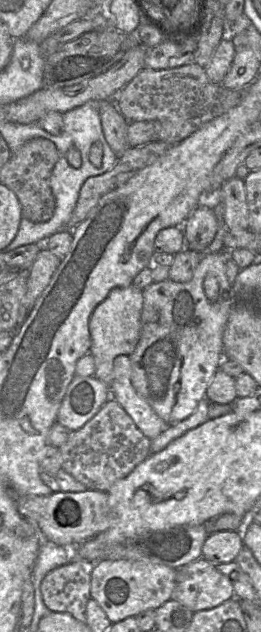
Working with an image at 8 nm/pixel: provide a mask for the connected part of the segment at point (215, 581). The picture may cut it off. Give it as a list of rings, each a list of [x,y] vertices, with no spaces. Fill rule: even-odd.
[[[201,557],[176,569],[176,585],[171,600],[178,601],[192,612],[214,608],[234,597],[230,579],[205,558]]]

